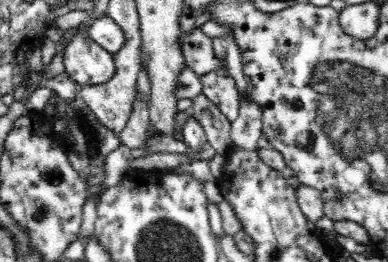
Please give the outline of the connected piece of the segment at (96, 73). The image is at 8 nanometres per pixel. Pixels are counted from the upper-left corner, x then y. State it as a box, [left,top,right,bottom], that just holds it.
[63,30,116,87]

